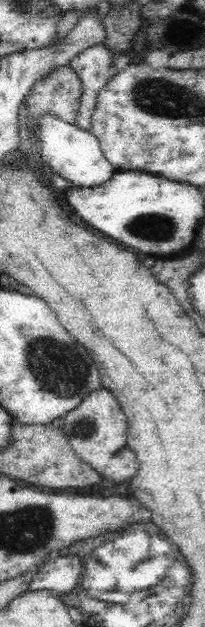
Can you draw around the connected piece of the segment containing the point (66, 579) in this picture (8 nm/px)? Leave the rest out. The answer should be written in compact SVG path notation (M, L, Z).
M79 555L55 556L34 574L28 590L50 590L58 596L75 588L83 573L84 562Z

